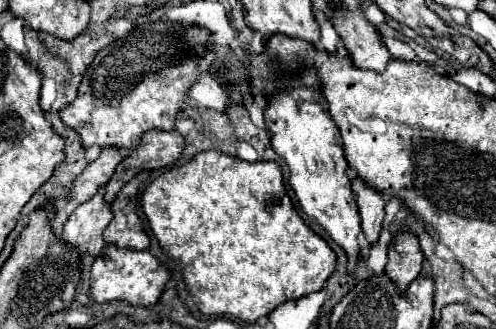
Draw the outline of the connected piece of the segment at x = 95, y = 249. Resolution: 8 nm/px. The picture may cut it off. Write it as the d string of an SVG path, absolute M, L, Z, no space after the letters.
M104 187L86 203L82 203L64 225L64 239L72 245L84 245L92 255L98 257L104 249L102 233L112 221L110 203L104 199Z

